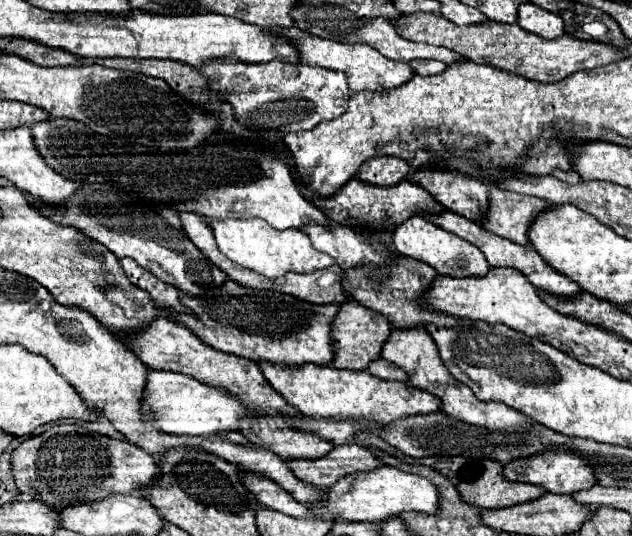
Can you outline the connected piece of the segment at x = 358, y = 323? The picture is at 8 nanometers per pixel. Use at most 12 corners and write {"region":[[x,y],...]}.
{"region":[[355,300],[331,322],[329,366],[365,370],[391,324]]}

